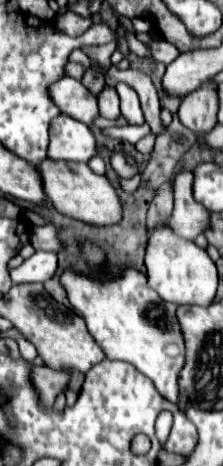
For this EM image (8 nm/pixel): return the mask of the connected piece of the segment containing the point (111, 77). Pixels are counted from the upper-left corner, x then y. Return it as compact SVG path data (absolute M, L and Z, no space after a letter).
M114 65L108 69L106 73L106 83L108 85L116 85L118 81L124 81L128 85L132 85L140 97L140 105L142 105L142 113L146 117L146 123L150 125L150 131L154 135L162 135L166 133L166 127L162 125L160 119L160 97L158 97L158 89L152 85L150 77L144 75L138 69L116 69Z

